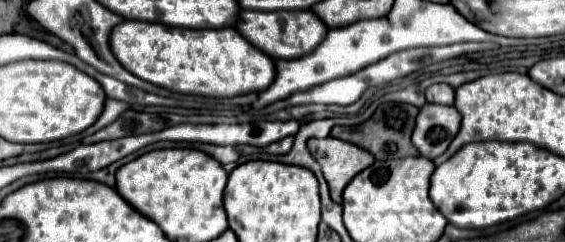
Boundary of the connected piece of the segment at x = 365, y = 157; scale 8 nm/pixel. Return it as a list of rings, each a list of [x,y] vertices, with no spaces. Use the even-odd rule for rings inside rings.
[[[334,137],[310,139],[308,149],[322,165],[324,179],[330,187],[330,197],[336,203],[342,201],[342,191],[350,183],[350,179],[374,163],[374,157],[366,149]]]

